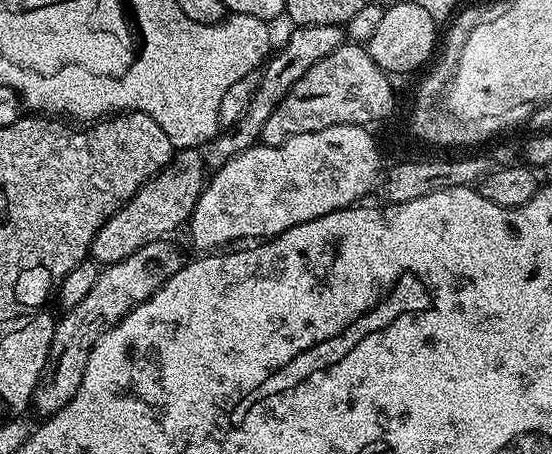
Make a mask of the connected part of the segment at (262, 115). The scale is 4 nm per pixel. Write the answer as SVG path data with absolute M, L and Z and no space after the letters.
M309 24L296 27L294 31L295 33L280 48L278 45L268 55L262 65L259 85L251 95L251 101L243 117L237 123L224 127L219 135L212 138L210 144L206 145L203 152L203 163L208 169L221 169L237 154L256 147L263 135L265 122L269 122L269 114L273 114L273 110L282 102L285 94L289 94L289 90L309 70L309 66L321 62L321 58L325 58L345 42L344 29L338 24L326 24L325 26Z

